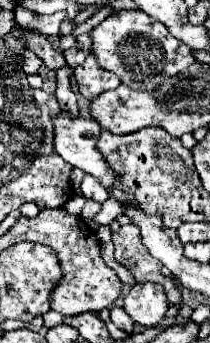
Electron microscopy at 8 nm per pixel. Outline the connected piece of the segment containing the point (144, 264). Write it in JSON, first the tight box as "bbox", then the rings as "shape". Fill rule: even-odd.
{"bbox":[113,224,191,324],"shape":[[[133,224],[121,226],[117,232],[113,232],[113,244],[115,244],[115,260],[119,264],[123,264],[137,282],[165,284],[169,304],[181,304],[177,324],[189,322],[191,306],[183,304],[183,298],[181,298],[175,282],[171,278],[163,276],[159,270],[161,264],[157,264],[157,260],[153,260],[153,256],[149,256],[149,252],[145,252],[145,246],[141,244],[141,234],[137,232],[137,228],[133,228]]]}

